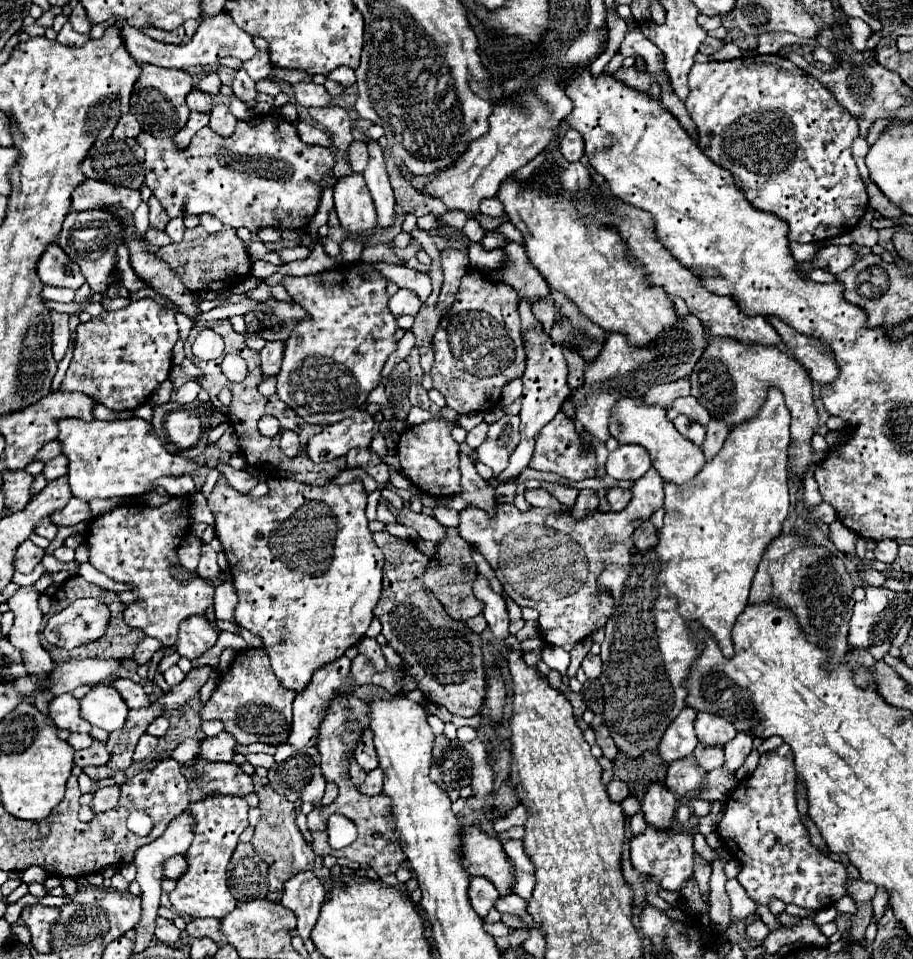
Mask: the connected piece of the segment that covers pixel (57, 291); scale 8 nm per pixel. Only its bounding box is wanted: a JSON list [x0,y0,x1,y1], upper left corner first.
[43,286,75,302]

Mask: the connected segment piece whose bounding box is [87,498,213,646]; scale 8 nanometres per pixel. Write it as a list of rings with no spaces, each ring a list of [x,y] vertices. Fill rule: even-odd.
[[[171,498],[167,504],[159,508],[143,506],[137,510],[137,506],[117,506],[107,514],[97,516],[91,522],[91,530],[87,532],[87,544],[91,550],[89,562],[103,574],[107,574],[113,580],[133,584],[135,594],[139,596],[139,602],[127,606],[125,610],[125,622],[131,628],[139,628],[145,632],[145,636],[153,636],[163,642],[163,646],[175,644],[179,622],[187,616],[199,614],[205,616],[205,608],[213,604],[213,586],[207,584],[201,578],[193,578],[189,584],[181,584],[171,576],[171,570],[183,570],[177,562],[177,546],[179,542],[189,534],[189,498]]]

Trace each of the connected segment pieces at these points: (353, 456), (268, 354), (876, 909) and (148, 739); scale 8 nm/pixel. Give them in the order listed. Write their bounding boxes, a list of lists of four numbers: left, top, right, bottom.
[[347,448,389,482],[259,342,283,378],[873,888,889,920],[133,734,159,762]]

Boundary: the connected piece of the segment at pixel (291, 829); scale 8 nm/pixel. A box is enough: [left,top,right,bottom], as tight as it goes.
[251,774,317,902]

